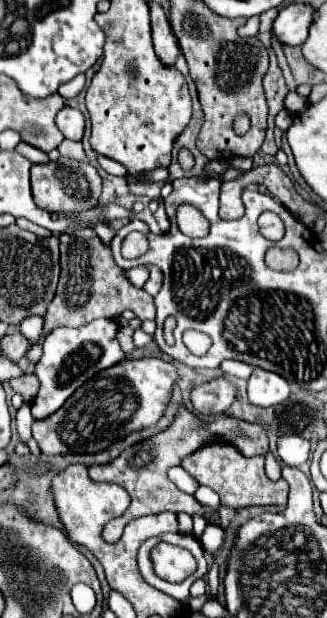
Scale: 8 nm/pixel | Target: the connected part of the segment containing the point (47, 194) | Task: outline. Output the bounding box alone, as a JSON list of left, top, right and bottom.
[30,158,102,212]

